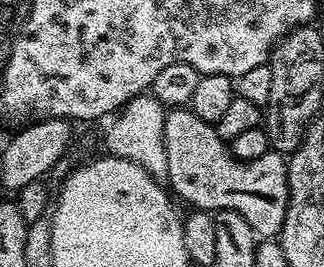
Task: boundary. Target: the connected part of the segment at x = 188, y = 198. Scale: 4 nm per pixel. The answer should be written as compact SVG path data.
M174 108L164 120L164 148L168 152L168 172L165 181L175 195L179 194L194 210L213 212L231 210L240 212L248 224L252 224L255 235L270 240L281 235L284 216L288 212L288 172L287 159L277 152L260 156L260 160L242 162L230 152L217 129L211 123L200 120L189 108Z

